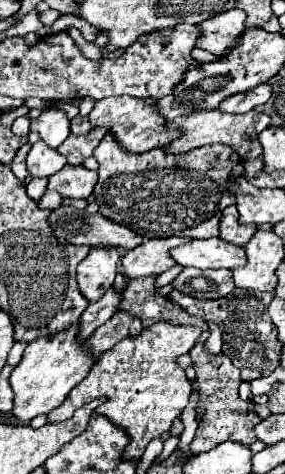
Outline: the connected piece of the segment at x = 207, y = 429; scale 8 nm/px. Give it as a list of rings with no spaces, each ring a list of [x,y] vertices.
[[[202,335],[198,339],[198,343],[194,345],[194,349],[190,351],[190,357],[196,365],[196,381],[200,385],[200,403],[198,403],[198,415],[196,415],[198,429],[196,429],[190,449],[194,453],[204,453],[224,441],[238,441],[244,445],[252,445],[256,441],[254,425],[260,423],[262,419],[258,417],[258,413],[254,411],[254,405],[250,401],[242,401],[238,397],[238,387],[242,383],[240,371],[230,363],[230,359],[224,353],[220,353],[220,355],[206,353],[204,339],[206,339],[206,335]]]

